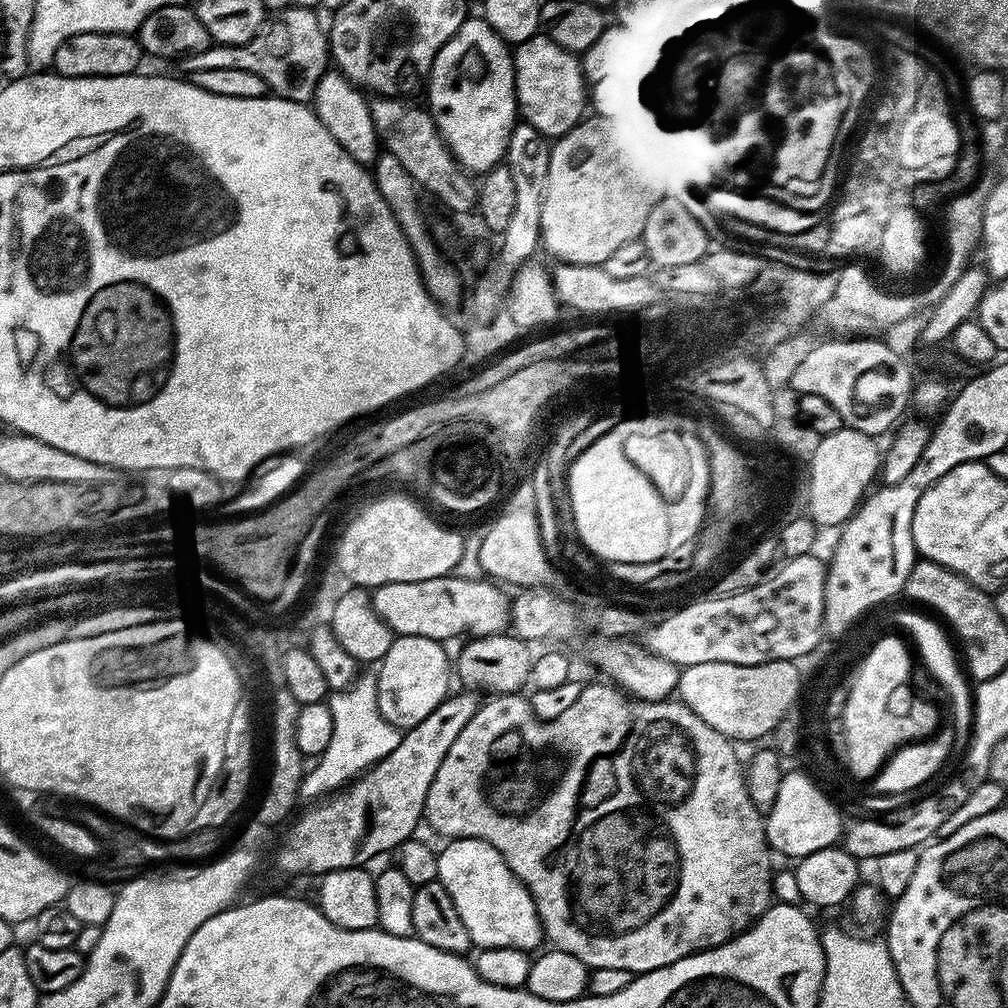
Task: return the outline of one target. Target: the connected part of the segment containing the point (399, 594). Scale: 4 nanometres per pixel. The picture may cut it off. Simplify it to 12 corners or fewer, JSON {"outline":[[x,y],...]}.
{"outline":[[449,574],[383,584],[374,610],[396,636],[501,635],[510,596]]}

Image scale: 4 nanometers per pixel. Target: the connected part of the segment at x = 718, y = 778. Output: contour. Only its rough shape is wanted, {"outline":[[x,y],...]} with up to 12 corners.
{"outline":[[485,699],[424,820],[639,974],[773,903],[737,745],[679,699]]}

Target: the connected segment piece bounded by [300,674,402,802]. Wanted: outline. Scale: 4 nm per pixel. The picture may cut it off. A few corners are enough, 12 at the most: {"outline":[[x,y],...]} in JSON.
{"outline":[[375,675],[333,691],[330,746],[300,782],[319,801],[397,748]]}

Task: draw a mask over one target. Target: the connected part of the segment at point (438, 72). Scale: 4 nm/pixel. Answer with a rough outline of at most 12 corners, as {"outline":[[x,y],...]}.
{"outline":[[465,20],[426,81],[427,111],[469,174],[505,159],[516,66]]}

